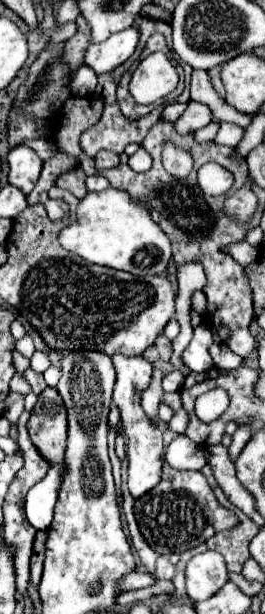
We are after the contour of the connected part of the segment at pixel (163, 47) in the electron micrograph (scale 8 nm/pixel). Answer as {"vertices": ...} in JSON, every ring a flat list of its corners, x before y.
{"vertices":[[153,34,146,42,146,45,149,45,149,47,144,48,144,58,146,58,150,52,157,52,157,50,161,50,161,52,165,52,169,58,173,58,173,52,171,52,171,48,167,46,163,34]]}

